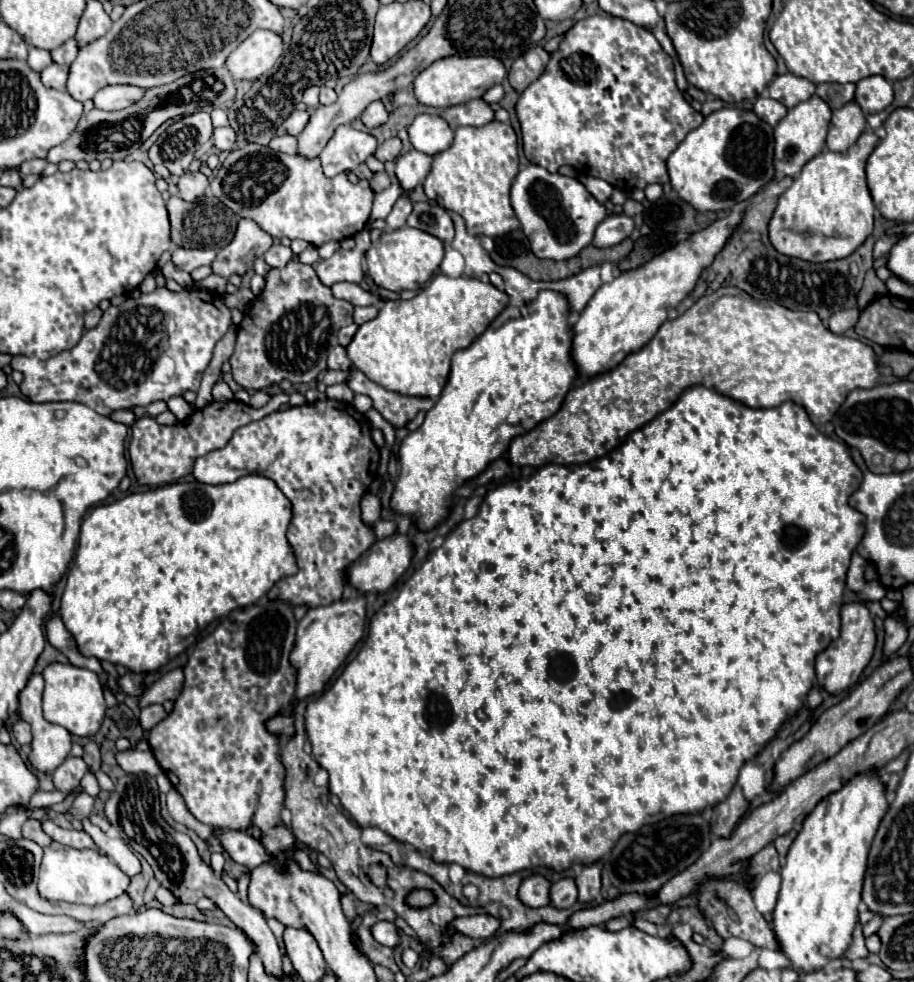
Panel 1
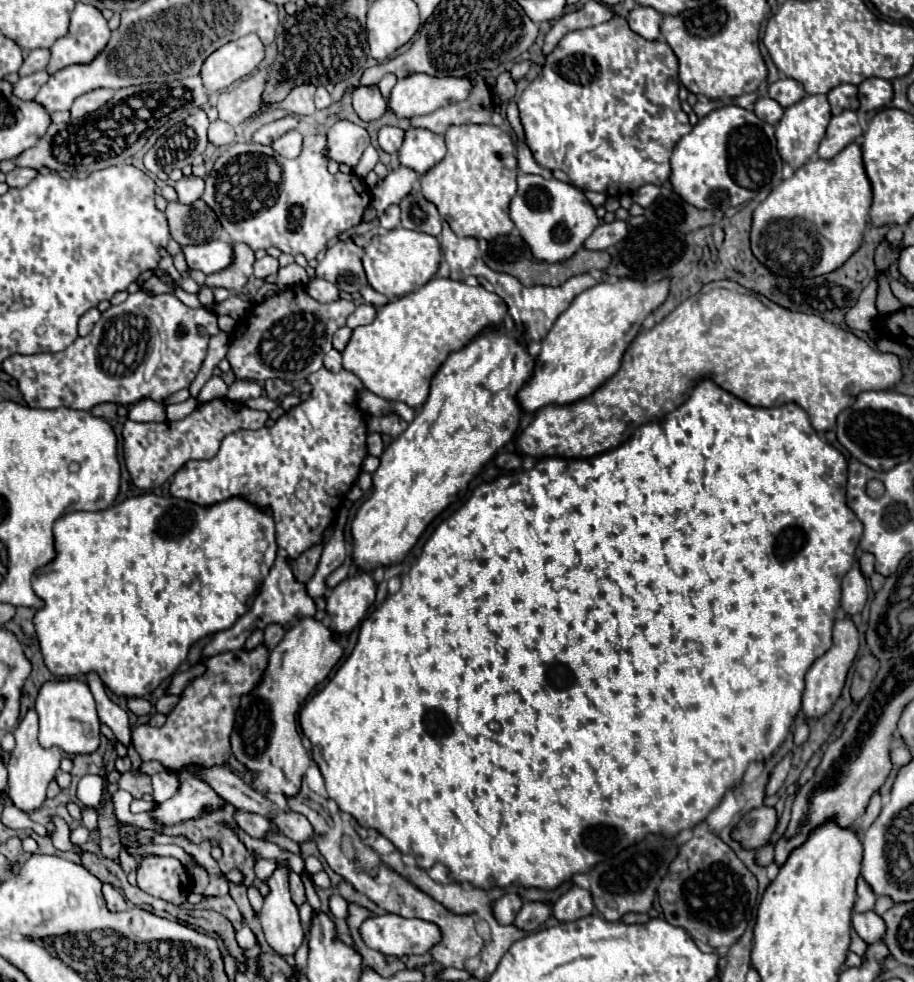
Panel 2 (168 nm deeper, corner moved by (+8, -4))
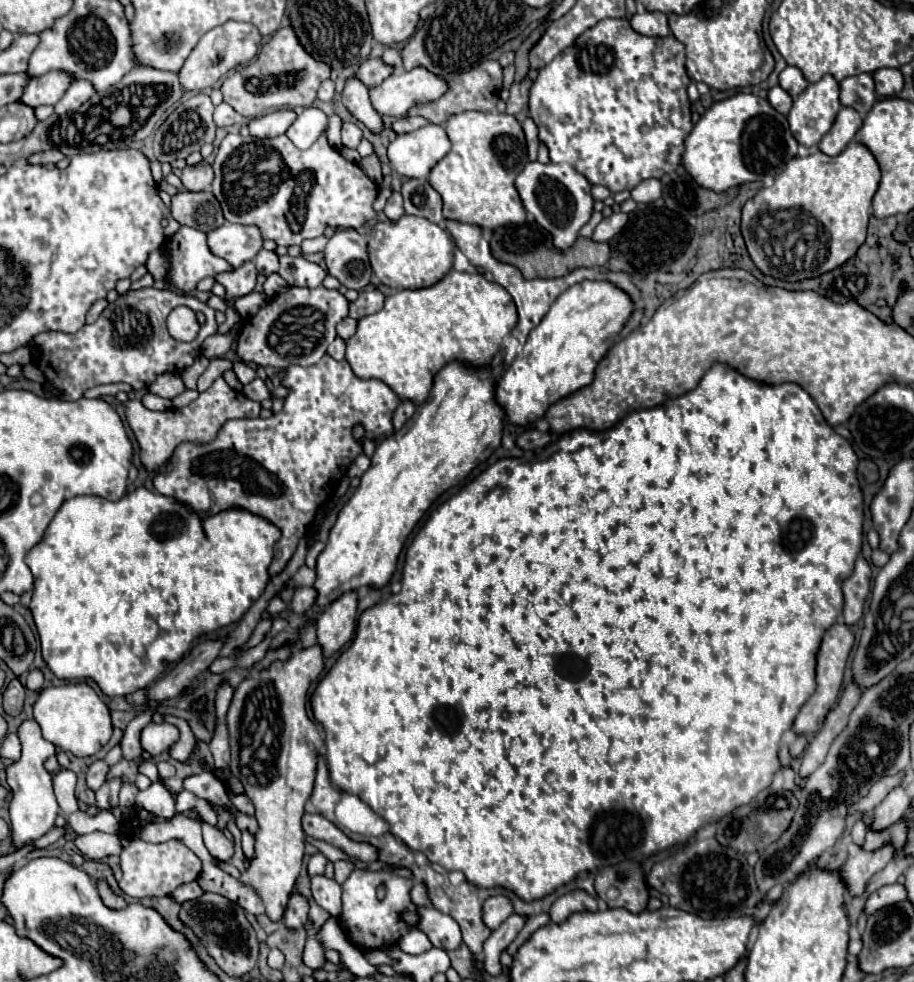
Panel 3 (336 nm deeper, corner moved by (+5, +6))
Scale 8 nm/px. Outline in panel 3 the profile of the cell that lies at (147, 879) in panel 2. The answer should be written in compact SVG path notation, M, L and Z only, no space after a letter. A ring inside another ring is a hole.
M133 838L131 844L121 852L121 868L123 868L123 878L119 880L119 886L129 896L133 898L167 896L175 892L181 884L197 880L201 872L201 860L185 844L177 840L163 844L149 844L139 838Z

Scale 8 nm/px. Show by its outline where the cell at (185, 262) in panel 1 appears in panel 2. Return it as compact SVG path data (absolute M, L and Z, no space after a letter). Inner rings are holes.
M212 240L198 246L186 246L186 262L190 268L202 270L204 274L214 274L232 264L232 242Z

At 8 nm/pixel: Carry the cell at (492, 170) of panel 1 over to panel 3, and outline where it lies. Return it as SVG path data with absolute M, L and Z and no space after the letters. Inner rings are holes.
M461 112L447 120L447 136L451 150L429 174L429 184L443 198L443 216L481 228L523 224L525 208L515 190L515 176L529 162L521 124L509 114Z

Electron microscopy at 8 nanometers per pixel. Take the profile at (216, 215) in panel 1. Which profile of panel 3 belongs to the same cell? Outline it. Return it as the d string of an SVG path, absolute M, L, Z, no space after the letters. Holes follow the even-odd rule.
M181 190L173 196L171 200L171 216L181 224L181 226L191 226L195 230L201 230L201 232L211 232L215 228L219 228L225 220L223 220L223 212L221 212L221 206L217 202L217 198L211 194L211 192L187 192L187 190Z

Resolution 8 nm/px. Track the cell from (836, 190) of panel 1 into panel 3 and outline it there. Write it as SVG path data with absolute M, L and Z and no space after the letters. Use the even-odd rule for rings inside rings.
M849 142L837 156L823 152L791 158L773 186L761 188L745 206L741 232L755 266L773 278L799 282L845 264L865 242L871 200L881 172L861 142Z

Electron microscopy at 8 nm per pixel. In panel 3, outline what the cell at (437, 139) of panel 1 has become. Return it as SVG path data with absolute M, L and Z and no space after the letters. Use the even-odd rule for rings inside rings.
M427 124L415 132L395 136L389 144L391 166L407 178L425 180L431 168L449 152L451 142L443 126Z

